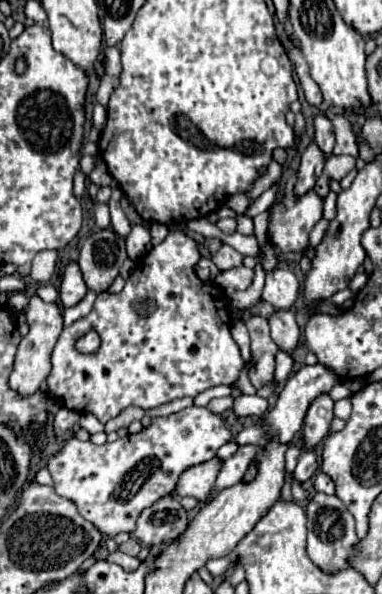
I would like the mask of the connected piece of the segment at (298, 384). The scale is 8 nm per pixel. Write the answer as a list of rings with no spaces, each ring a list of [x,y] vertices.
[[[317,363],[311,365],[311,367],[309,367],[309,365],[301,367],[295,375],[291,375],[291,377],[287,379],[283,391],[279,393],[279,399],[277,399],[275,407],[273,407],[261,421],[257,421],[257,423],[251,425],[251,427],[245,427],[245,429],[235,437],[235,443],[237,443],[239,447],[243,447],[243,445],[257,445],[257,447],[259,447],[255,459],[249,463],[249,467],[247,467],[243,479],[241,479],[243,483],[249,483],[249,481],[253,481],[253,479],[257,477],[257,457],[263,455],[265,447],[267,447],[271,441],[279,441],[279,443],[291,443],[291,441],[293,441],[293,437],[301,431],[303,419],[305,419],[305,413],[307,413],[311,401],[313,401],[315,397],[319,397],[321,393],[329,393],[329,391],[333,389],[333,385],[337,385],[337,377],[333,377],[333,373],[329,373],[329,369],[325,369],[323,365],[317,365]]]

